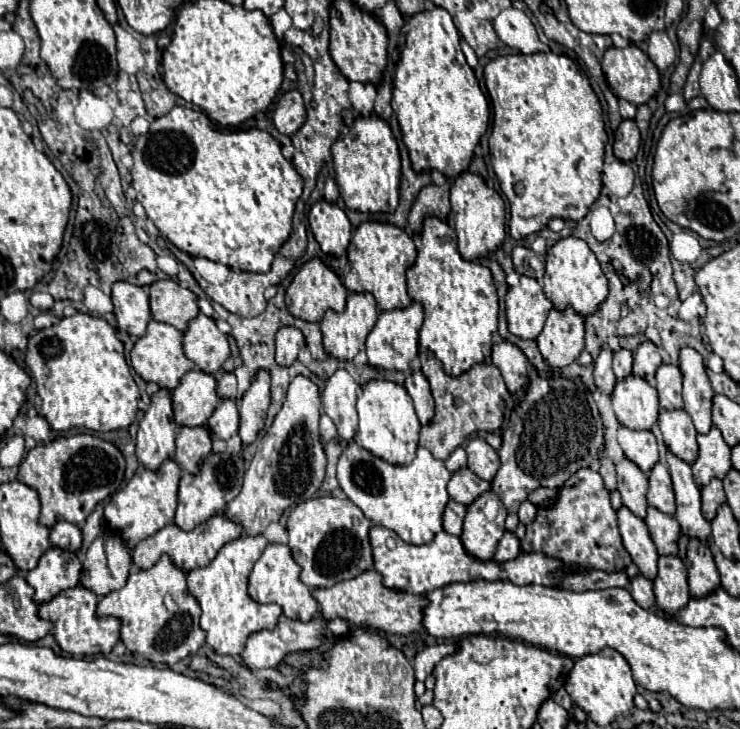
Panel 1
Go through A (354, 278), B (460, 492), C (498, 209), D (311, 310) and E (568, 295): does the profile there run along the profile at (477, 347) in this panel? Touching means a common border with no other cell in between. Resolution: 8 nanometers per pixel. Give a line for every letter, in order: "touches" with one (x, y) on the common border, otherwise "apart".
A: touches (405, 273)
B: apart
C: touches (457, 245)
D: apart
E: apart

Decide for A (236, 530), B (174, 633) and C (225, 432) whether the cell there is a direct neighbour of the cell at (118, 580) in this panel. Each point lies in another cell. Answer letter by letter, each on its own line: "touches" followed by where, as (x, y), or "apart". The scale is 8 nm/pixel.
A: touches (132, 557)
B: touches (119, 587)
C: apart

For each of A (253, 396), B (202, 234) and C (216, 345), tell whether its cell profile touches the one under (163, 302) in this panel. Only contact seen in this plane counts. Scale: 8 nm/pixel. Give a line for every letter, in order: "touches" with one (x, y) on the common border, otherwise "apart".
A: apart
B: apart
C: touches (189, 321)

